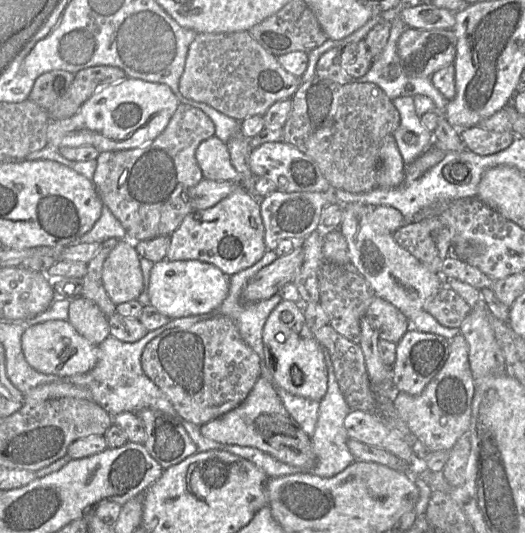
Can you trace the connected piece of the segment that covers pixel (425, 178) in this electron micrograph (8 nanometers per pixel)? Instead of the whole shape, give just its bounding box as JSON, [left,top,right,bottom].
[335,152,473,223]

